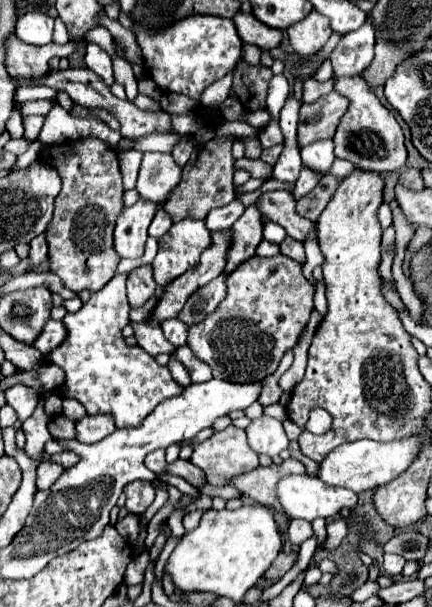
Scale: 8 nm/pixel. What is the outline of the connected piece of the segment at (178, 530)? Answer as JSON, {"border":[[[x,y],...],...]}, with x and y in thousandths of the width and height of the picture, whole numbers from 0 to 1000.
{"border":[[[421,835],[403,840],[387,855],[387,862],[391,860],[398,883],[421,885],[431,878],[421,863],[428,839],[431,835]]]}

